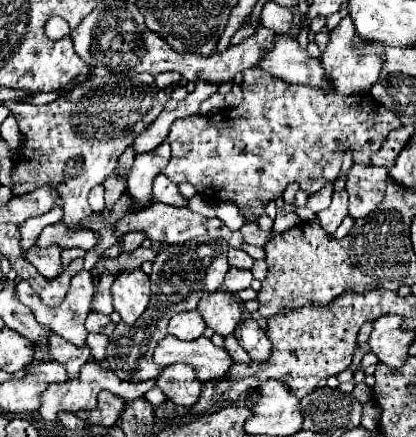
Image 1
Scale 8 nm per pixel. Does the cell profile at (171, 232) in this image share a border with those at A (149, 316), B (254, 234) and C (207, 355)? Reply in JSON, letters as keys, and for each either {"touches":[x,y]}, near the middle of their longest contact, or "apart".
{"A":{"touches":[204,237]},"B":{"touches":[242,235]},"C":"apart"}

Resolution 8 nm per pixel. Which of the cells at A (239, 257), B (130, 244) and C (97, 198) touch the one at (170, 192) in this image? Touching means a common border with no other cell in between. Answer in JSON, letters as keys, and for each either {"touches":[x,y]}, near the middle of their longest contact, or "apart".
{"A":"apart","B":"apart","C":"apart"}

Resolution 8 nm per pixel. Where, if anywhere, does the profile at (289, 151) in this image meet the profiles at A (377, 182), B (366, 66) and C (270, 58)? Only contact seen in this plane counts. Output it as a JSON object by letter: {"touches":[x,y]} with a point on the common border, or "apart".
{"A":{"touches":[361,165]},"B":{"touches":[350,94]},"C":{"touches":[292,82]}}

